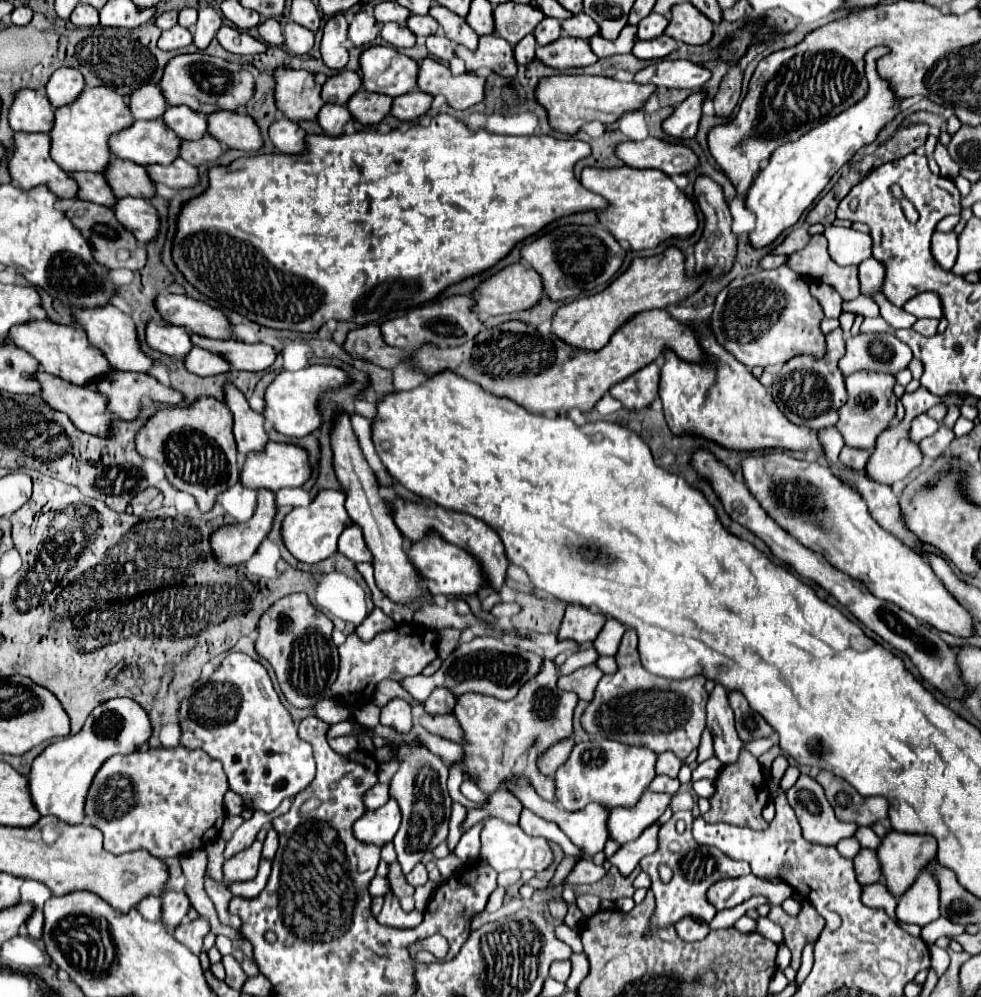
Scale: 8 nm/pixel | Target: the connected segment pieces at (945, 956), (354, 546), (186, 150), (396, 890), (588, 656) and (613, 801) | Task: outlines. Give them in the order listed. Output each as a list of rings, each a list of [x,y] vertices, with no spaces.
[[[931,946],[931,968],[937,970],[940,977],[948,968],[950,957],[947,950],[941,950],[939,946]]]
[[[357,524],[343,530],[343,534],[339,538],[339,552],[345,554],[353,564],[359,564],[359,562],[373,564],[373,554],[369,552],[363,532]]]
[[[203,136],[201,140],[195,142],[183,142],[181,146],[181,158],[189,162],[191,166],[203,166],[209,162],[215,162],[221,154],[225,152],[223,144],[217,142],[213,136]]]
[[[393,862],[389,864],[389,886],[391,886],[391,892],[397,896],[397,898],[403,898],[403,896],[413,896],[413,886],[407,884],[403,872],[401,872],[401,866],[399,862]]]
[[[591,646],[591,648],[579,648],[579,652],[567,656],[567,660],[565,660],[563,666],[561,666],[561,674],[573,674],[575,670],[579,670],[579,668],[583,668],[583,666],[593,664],[593,662],[597,660],[597,656],[599,656],[599,654],[595,652],[593,646]]]
[[[589,740],[575,744],[569,760],[559,766],[555,774],[557,806],[565,810],[581,810],[589,802],[601,802],[609,808],[635,806],[651,780],[657,776],[655,762],[657,754],[653,750],[625,746],[615,740]]]

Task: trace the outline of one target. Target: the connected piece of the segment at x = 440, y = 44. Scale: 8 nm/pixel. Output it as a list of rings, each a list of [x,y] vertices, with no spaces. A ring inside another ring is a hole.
[[[433,34],[433,36],[429,36],[427,38],[427,50],[435,56],[435,58],[439,58],[439,60],[443,60],[443,62],[449,62],[453,56],[455,56],[455,44],[451,42],[451,40],[447,40],[443,34]]]

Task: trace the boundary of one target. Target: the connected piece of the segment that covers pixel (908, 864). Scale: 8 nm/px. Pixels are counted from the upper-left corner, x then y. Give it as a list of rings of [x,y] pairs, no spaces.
[[[891,830],[883,838],[877,856],[889,892],[901,896],[915,882],[917,874],[927,868],[931,860],[935,860],[937,840],[933,836],[903,834]]]

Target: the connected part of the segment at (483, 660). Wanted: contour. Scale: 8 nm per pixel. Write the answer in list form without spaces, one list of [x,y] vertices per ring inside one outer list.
[[[481,636],[481,638],[473,638],[467,644],[459,644],[457,650],[443,662],[443,666],[433,676],[427,678],[419,674],[419,676],[401,680],[401,684],[419,702],[425,702],[435,686],[445,686],[455,696],[461,696],[465,692],[477,692],[477,694],[499,698],[499,700],[511,700],[517,696],[519,688],[529,678],[533,678],[533,674],[539,672],[541,662],[543,662],[541,656],[537,656],[535,652],[521,650],[511,638],[501,640],[501,638]]]

